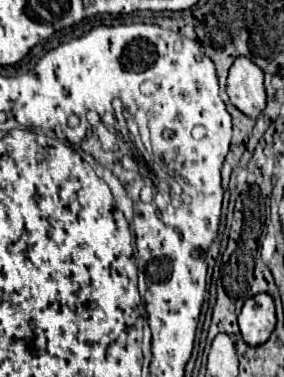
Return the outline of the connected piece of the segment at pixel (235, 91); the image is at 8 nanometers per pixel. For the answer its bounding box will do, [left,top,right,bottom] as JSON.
[226,58,266,118]

